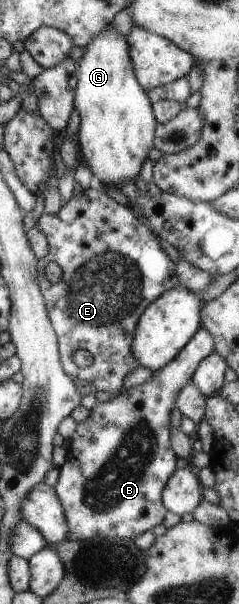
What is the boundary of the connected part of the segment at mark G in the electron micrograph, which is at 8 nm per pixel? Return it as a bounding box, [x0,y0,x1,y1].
[74,24,158,188]

